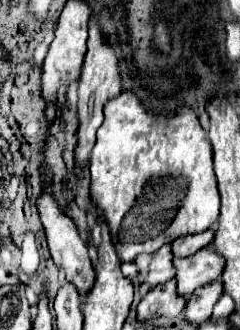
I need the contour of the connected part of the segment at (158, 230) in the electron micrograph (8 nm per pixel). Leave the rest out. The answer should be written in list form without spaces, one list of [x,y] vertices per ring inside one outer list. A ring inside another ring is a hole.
[[[122,91],[104,107],[104,123],[98,129],[98,139],[92,149],[90,173],[92,199],[102,219],[110,225],[112,243],[122,261],[134,261],[140,253],[152,253],[182,235],[212,229],[218,221],[220,193],[212,169],[212,147],[206,139],[206,131],[200,127],[196,111],[190,107],[180,107],[172,117],[156,115],[150,113],[132,91]],[[178,197],[182,205],[174,217]]]

